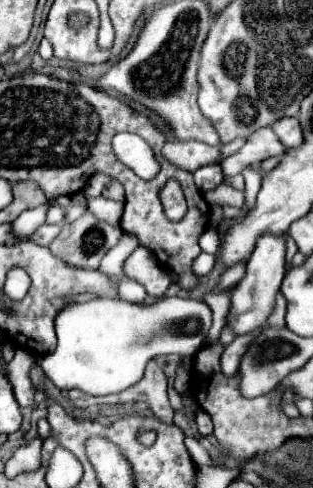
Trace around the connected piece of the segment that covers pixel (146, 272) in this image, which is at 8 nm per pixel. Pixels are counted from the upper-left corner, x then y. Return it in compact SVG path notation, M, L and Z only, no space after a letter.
M137 247L132 255L129 255L129 259L123 265L123 273L125 277L141 283L151 297L163 297L167 287L171 285L165 267L145 247Z

